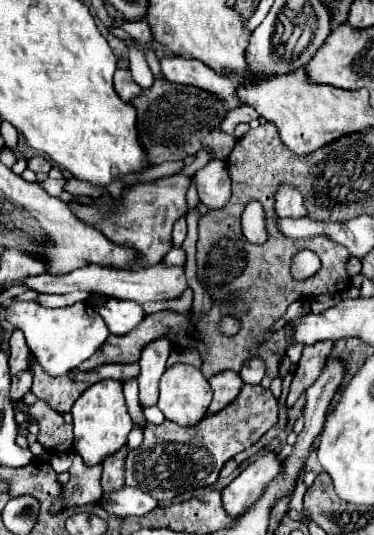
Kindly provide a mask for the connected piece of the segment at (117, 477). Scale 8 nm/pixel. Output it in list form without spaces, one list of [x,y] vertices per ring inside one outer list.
[[[128,445],[118,449],[116,453],[104,459],[104,473],[102,473],[102,489],[104,493],[120,491],[124,487],[124,459],[128,455]]]

